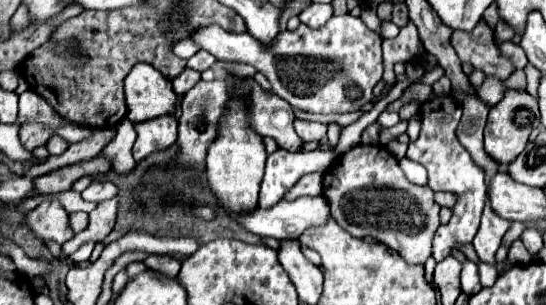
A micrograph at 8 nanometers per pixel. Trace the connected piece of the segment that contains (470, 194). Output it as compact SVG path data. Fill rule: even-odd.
M452 96L444 98L434 98L428 100L420 106L420 118L422 118L422 130L418 140L412 143L406 157L424 164L428 170L428 186L432 190L448 190L458 194L458 202L452 210L452 218L446 226L440 226L434 236L434 258L440 262L450 254L450 248L456 248L458 242L472 242L472 238L478 232L480 226L480 214L484 208L484 198L486 198L486 184L484 184L484 170L474 164L470 158L468 150L458 142L456 128L462 116L462 106L460 100Z

